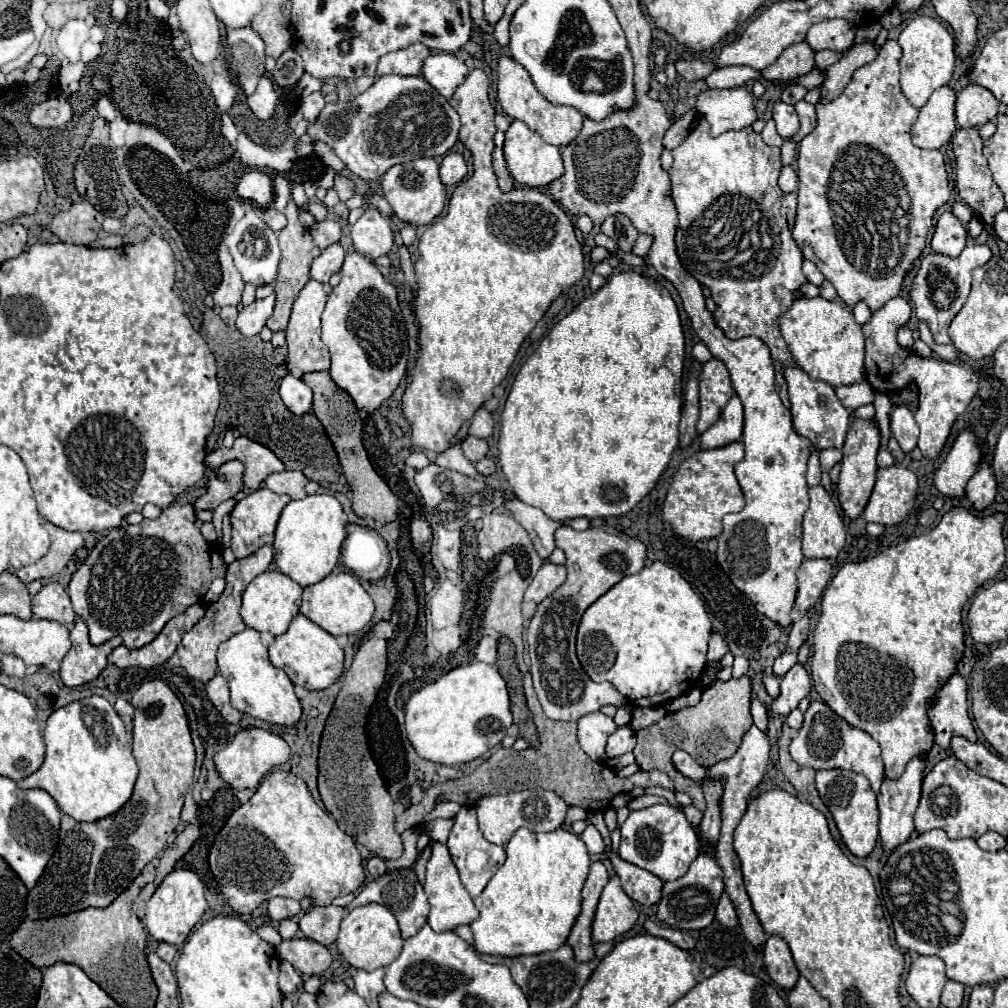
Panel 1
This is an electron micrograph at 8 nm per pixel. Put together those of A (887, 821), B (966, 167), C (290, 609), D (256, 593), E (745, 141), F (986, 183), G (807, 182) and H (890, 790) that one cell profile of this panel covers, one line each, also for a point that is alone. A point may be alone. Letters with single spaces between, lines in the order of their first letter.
A H
B F
C D
E
G

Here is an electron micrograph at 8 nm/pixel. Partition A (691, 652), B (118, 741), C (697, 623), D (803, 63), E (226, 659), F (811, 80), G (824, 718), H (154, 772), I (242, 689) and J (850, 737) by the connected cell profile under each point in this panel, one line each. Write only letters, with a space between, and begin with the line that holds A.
A C
B
D
E I
F
G J
H

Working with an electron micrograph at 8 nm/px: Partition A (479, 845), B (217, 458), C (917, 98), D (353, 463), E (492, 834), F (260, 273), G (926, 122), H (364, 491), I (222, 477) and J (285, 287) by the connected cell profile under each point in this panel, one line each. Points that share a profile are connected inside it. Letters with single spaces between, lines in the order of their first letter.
A
B
C
D H
E
F
G
I
J

